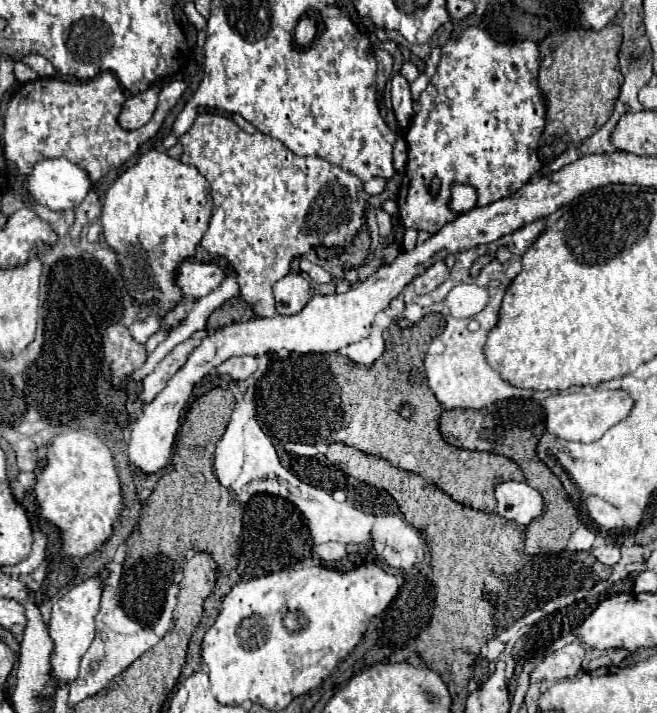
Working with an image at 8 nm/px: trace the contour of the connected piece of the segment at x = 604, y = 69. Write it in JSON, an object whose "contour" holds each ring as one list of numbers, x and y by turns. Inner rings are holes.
{"contour":[[614,22,598,32,584,28,562,28,548,34,538,44,542,60,538,86,548,104,546,130,540,140,540,151,544,156,558,156,562,150,578,146,610,118,624,80,618,66,620,44,622,28]]}

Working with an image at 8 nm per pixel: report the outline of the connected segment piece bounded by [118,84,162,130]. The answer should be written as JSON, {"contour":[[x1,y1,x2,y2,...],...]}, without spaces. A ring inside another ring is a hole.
{"contour":[[156,84,138,96,130,96,122,104,122,110,118,114,118,124,126,130,136,130,136,128,144,126,146,122,150,122,150,118,154,116,156,108,158,108,160,90,162,90,162,86]]}

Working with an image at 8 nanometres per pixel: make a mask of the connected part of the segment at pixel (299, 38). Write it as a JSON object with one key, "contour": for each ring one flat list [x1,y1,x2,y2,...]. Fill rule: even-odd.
{"contour":[[302,18,296,26,296,32,294,32,294,40,298,46,306,46,314,40,316,36,316,22,312,18]]}

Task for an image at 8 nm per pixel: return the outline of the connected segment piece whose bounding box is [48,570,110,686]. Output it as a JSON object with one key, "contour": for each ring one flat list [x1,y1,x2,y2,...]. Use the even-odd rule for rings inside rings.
{"contour":[[108,570,102,572,102,576,98,578,90,578,84,580,78,586,72,586,62,598,60,602,56,602,52,606,52,614,50,614,50,624,48,624,48,634,54,642,54,652,50,656,50,678,54,680,54,686,60,684,72,684,78,678,78,664,82,660,82,656,86,654,88,646,94,640,94,630,96,630,96,614,100,612,100,602,102,602,102,592,106,588,106,578,108,578]]}

